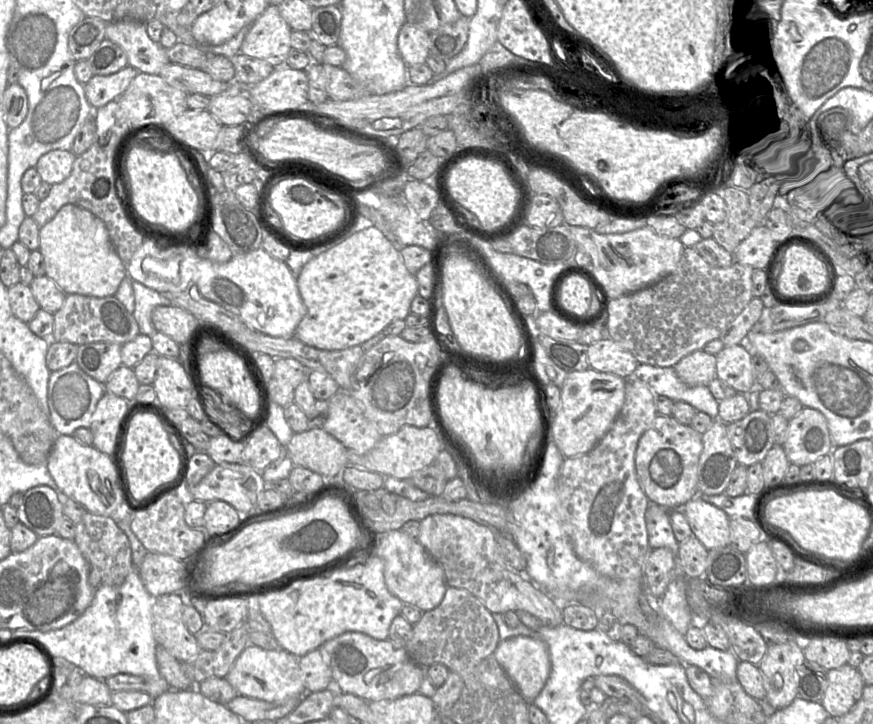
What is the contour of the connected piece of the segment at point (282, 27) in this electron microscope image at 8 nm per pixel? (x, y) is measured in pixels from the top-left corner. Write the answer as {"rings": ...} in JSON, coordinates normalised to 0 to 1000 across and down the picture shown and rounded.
{"rings":[[[308,7],[285,37],[275,66],[275,73],[299,81],[313,93],[323,91],[333,70],[333,39],[323,25],[320,7]]]}

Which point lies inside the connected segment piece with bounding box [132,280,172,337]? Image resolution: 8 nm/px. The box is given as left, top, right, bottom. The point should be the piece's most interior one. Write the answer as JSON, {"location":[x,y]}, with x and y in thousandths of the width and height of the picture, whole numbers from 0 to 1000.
{"location":[167,413]}

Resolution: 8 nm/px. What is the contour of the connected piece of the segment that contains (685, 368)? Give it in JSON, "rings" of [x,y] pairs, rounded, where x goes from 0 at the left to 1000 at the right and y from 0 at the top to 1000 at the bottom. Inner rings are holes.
{"rings":[[[798,483],[782,493],[771,508],[788,533],[811,533],[821,521],[820,490]]]}

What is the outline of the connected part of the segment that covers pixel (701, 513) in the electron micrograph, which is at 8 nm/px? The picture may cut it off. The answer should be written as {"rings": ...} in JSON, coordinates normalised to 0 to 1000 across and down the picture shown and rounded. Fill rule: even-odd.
{"rings":[[[796,686],[781,704],[794,739],[811,761],[836,750],[836,714],[827,703]]]}

